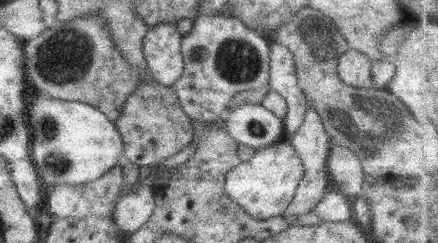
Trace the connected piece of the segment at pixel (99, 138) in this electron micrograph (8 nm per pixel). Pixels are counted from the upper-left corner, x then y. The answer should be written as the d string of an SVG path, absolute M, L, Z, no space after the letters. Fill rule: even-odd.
M38 94L37 98L26 106L26 119L30 127L30 154L39 177L47 185L57 184L79 185L99 179L105 172L118 166L123 158L124 141L116 128L116 124L100 109L87 103L53 99Z

